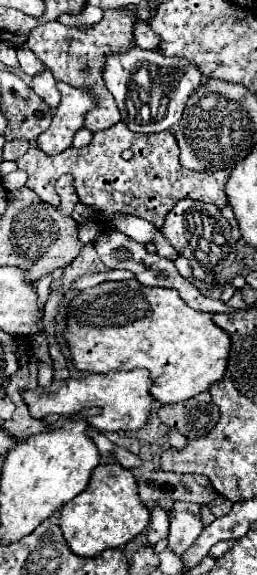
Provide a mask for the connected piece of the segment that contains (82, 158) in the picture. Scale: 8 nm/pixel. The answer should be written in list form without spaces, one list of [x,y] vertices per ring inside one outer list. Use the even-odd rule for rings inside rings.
[[[120,121],[110,129],[94,133],[90,145],[80,149],[68,147],[60,155],[46,155],[42,149],[30,147],[20,159],[16,159],[16,165],[18,169],[24,169],[28,173],[26,187],[54,207],[58,207],[54,183],[68,173],[76,179],[76,191],[80,201],[100,211],[100,217],[104,221],[114,213],[130,213],[154,223],[160,229],[164,217],[176,205],[178,199],[190,197],[214,203],[218,207],[226,205],[224,183],[228,179],[228,171],[190,171],[180,165],[178,155],[180,151],[170,131],[144,135],[130,131]],[[124,149],[132,151],[132,159],[122,157]]]

